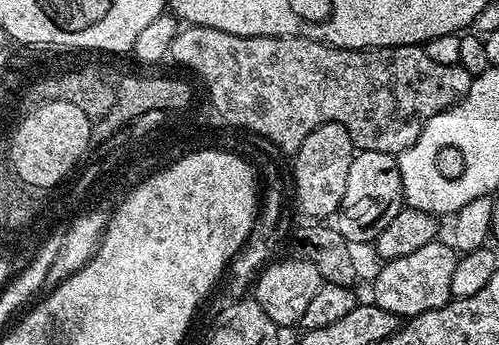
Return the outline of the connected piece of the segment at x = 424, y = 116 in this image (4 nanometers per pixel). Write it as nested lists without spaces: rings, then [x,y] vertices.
[[[185,25],[177,29],[173,36],[173,43],[170,44],[168,53],[174,60],[179,62],[191,63],[200,70],[200,75],[209,79],[209,86],[212,87],[212,95],[216,105],[223,110],[223,114],[231,118],[233,122],[244,123],[251,126],[252,129],[267,134],[265,142],[273,140],[277,144],[277,151],[280,154],[295,155],[298,148],[302,148],[302,140],[327,122],[337,122],[350,132],[352,142],[355,144],[357,151],[369,150],[370,152],[386,152],[387,154],[400,155],[403,150],[410,148],[414,140],[422,132],[422,128],[434,116],[438,116],[442,111],[449,110],[456,103],[463,100],[470,92],[470,84],[473,80],[473,74],[466,72],[466,68],[455,66],[454,64],[437,64],[435,60],[430,60],[426,56],[423,45],[418,46],[375,46],[373,50],[347,50],[337,46],[327,46],[324,42],[315,42],[309,38],[275,38],[274,36],[238,36],[230,32],[222,32],[218,28],[206,28],[205,26]]]

